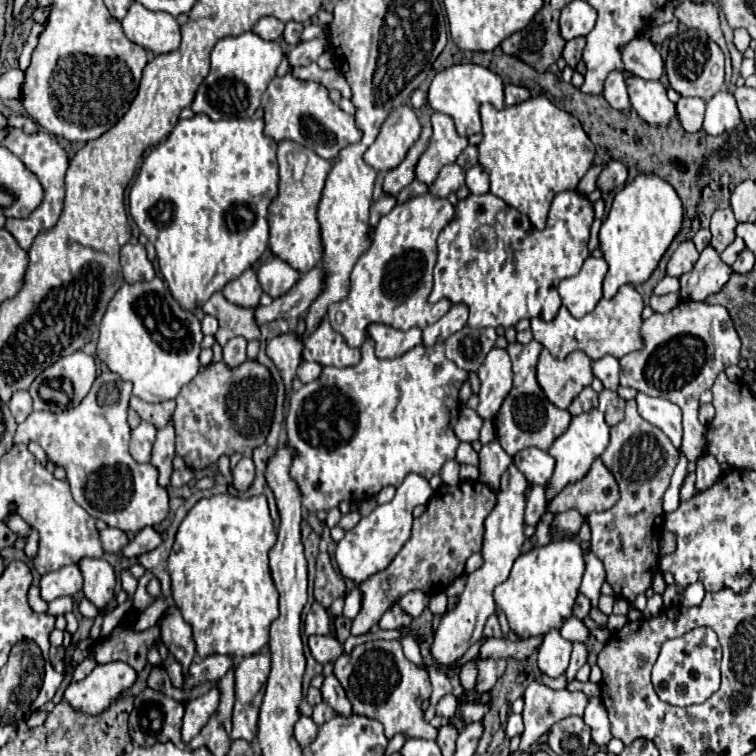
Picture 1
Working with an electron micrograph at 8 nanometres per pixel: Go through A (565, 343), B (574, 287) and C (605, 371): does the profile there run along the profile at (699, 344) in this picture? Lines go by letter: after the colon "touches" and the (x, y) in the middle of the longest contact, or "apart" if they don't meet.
A: touches (639, 338)
B: apart
C: touches (619, 371)

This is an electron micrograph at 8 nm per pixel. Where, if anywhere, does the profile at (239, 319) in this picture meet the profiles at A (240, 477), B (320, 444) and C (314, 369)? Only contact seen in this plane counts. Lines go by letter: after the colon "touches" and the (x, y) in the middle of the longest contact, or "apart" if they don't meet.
A: apart
B: apart
C: apart

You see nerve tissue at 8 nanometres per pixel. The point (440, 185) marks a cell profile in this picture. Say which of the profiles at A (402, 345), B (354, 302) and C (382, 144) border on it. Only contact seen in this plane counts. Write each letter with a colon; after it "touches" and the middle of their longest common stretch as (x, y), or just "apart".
A: apart
B: touches (437, 195)
C: apart

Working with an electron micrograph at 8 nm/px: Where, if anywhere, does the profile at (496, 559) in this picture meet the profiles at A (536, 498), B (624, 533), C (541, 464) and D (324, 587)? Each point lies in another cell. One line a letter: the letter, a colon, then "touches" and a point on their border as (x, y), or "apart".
A: touches (524, 511)
B: apart
C: touches (522, 473)
D: apart

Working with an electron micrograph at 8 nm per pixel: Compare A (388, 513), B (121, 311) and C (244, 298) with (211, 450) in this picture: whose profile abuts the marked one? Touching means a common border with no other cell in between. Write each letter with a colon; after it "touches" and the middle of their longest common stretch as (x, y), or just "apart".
A: apart
B: touches (188, 383)
C: apart

